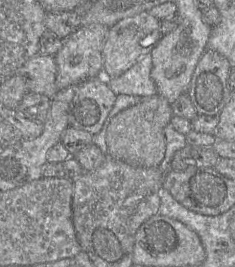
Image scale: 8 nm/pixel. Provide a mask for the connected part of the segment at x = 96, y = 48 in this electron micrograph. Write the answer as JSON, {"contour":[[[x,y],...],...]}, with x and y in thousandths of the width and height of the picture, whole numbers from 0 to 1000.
{"contour":[[[438,90],[340,97],[264,146],[264,176],[230,210],[243,240],[243,337],[332,318],[438,277],[434,191],[464,101]]]}

